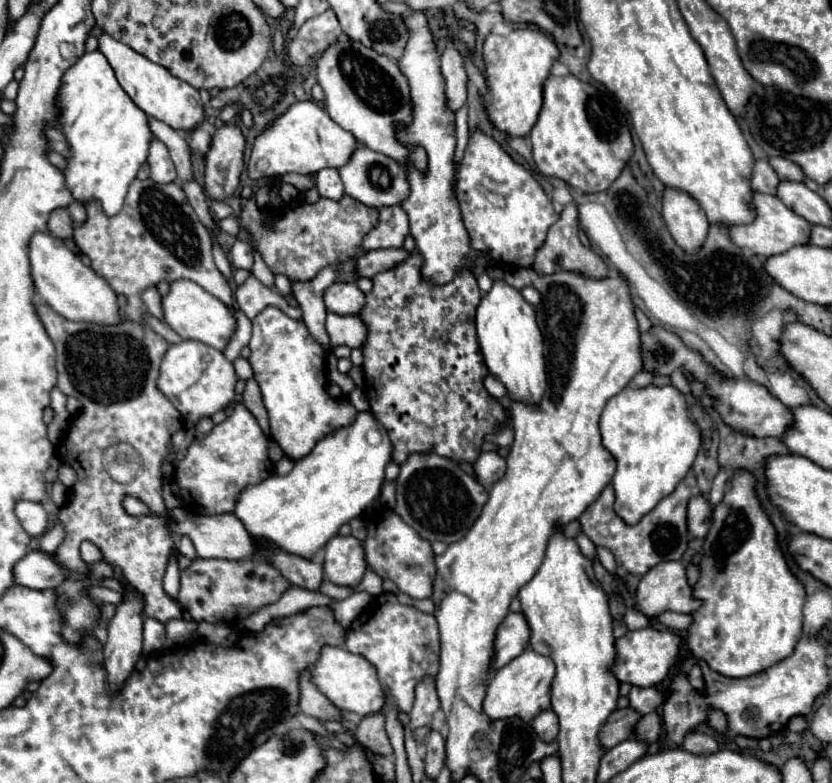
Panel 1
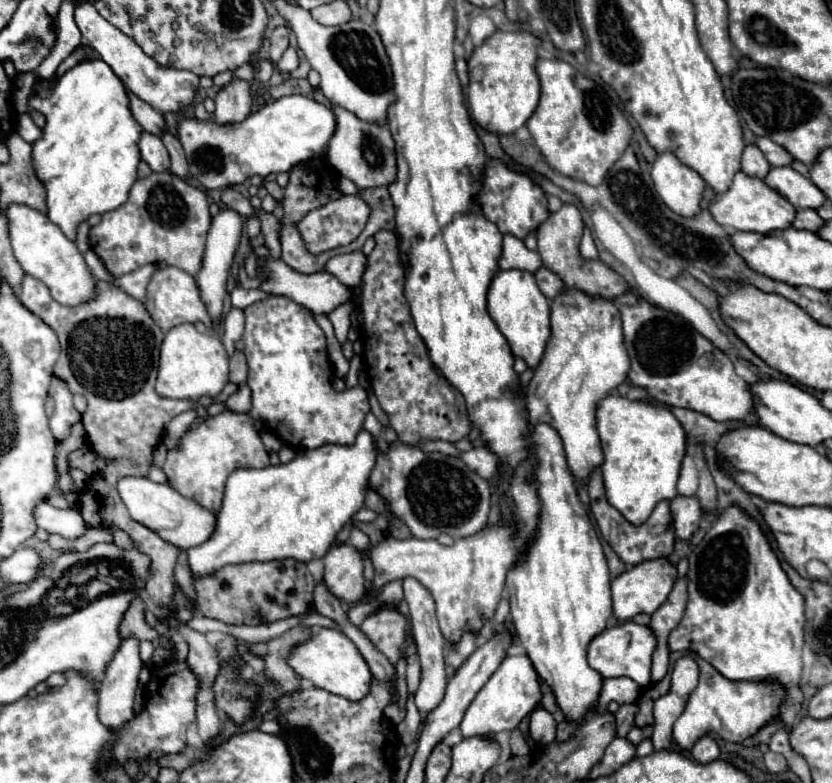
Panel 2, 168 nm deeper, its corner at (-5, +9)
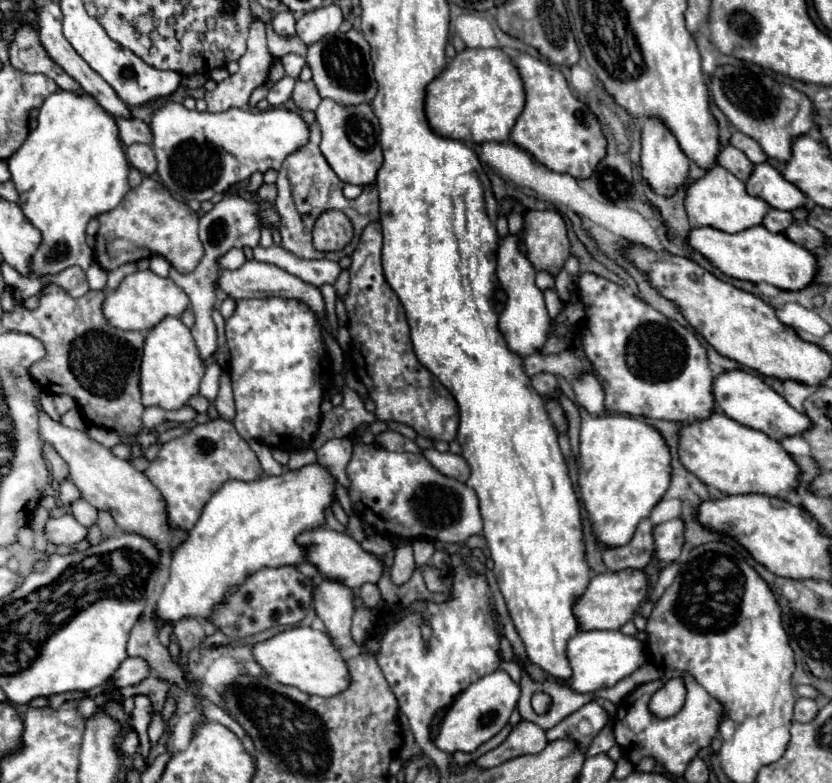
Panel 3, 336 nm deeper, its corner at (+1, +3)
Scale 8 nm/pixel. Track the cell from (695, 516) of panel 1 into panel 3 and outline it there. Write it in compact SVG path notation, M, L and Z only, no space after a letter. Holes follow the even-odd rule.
M680 518L668 520L654 528L654 556L658 558L660 570L680 558L682 544L684 544L684 528Z

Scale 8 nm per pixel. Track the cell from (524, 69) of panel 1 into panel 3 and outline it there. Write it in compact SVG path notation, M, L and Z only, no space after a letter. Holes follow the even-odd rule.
M466 48L458 52L428 86L424 112L430 128L444 138L466 142L466 128L472 142L504 142L524 108L524 86L512 60L498 48Z

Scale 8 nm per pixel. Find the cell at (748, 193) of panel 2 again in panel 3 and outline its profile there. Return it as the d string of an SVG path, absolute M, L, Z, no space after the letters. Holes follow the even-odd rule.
M720 164L708 168L702 178L698 178L686 188L684 208L692 224L712 226L730 234L762 224L762 218L768 212L768 204L764 204L764 200L756 200L754 196L748 196L744 182L732 176L726 168L720 168Z

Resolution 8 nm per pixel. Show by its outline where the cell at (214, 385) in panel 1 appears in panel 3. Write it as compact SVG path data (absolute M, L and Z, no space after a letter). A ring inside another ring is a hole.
M166 316L156 324L156 328L148 330L144 338L144 352L140 364L140 394L144 406L160 406L164 410L178 410L186 406L190 396L198 394L200 378L206 366L196 352L196 344L192 340L190 330L180 322L180 318Z

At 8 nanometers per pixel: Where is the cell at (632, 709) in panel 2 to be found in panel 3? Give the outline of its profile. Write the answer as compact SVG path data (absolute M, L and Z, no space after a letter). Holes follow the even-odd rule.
M606 726L600 730L600 734L592 740L586 756L596 756L596 754L602 754L602 752L608 752L612 746L614 746L614 734L612 734L612 726Z

